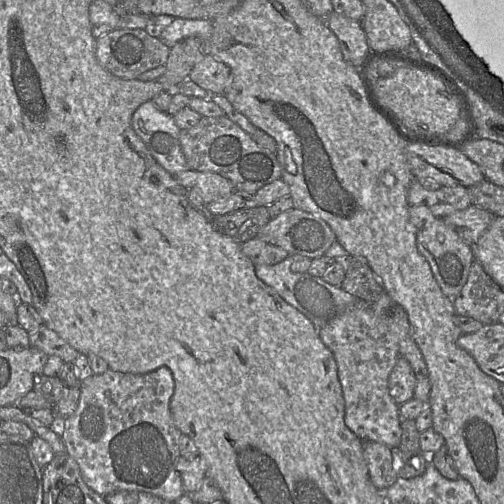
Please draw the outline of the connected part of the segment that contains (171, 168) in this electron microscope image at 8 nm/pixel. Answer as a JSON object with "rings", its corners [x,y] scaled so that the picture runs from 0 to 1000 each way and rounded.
{"rings":[[[298,198],[264,224],[262,254],[331,341],[345,349],[373,337],[357,282],[359,256],[343,228],[317,220]]]}

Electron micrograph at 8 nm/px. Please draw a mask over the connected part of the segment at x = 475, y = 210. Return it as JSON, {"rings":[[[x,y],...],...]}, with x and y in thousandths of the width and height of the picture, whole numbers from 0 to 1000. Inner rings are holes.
{"rings":[[[935,407],[921,417],[883,429],[879,435],[911,462],[923,480],[938,486],[966,456],[982,431],[970,419]]]}

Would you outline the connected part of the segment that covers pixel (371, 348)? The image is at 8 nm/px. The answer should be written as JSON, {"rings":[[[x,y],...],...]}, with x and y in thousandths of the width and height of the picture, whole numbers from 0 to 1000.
{"rings":[[[718,597],[653,635],[633,667],[659,698],[685,794],[685,841],[718,875],[758,879],[788,893],[796,875],[792,806],[772,778],[772,746],[792,706],[788,671],[736,607]]]}

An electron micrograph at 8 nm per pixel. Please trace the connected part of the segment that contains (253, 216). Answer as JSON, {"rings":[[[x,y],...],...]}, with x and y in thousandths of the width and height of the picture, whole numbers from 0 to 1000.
{"rings":[[[506,409],[425,431],[425,450],[435,462],[484,482],[506,472],[536,437],[532,409]]]}

